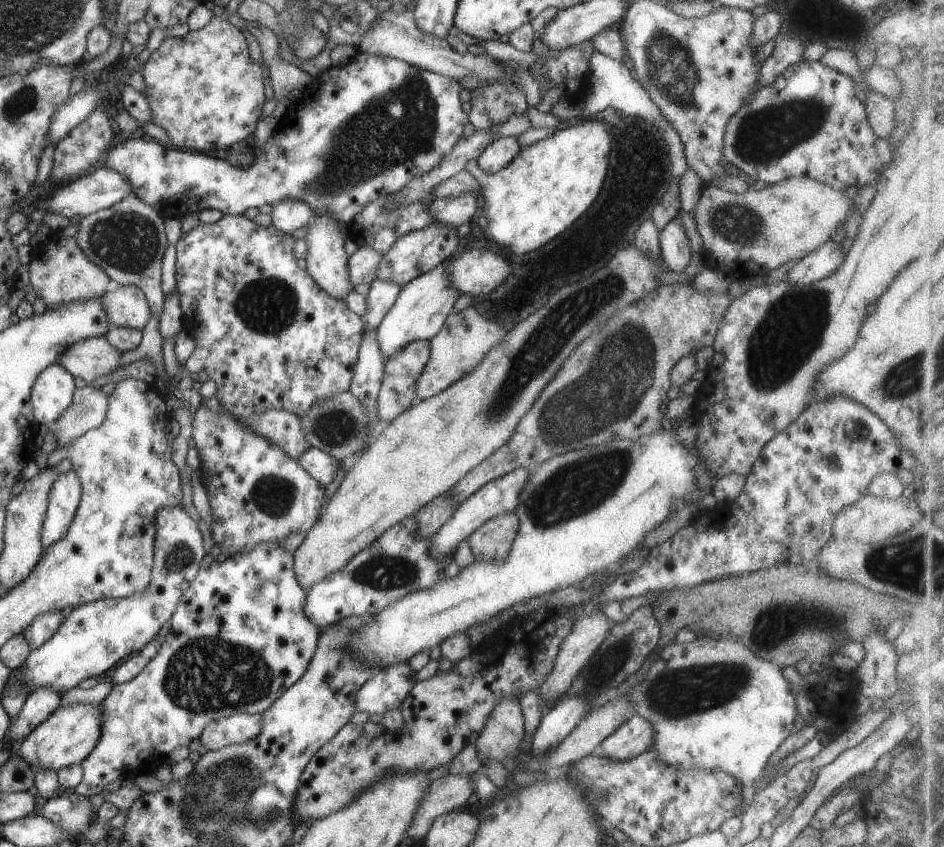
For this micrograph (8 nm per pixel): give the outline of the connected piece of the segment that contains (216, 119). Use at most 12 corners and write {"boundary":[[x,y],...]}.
{"boundary":[[215,15],[139,69],[171,147],[216,155],[269,90]]}

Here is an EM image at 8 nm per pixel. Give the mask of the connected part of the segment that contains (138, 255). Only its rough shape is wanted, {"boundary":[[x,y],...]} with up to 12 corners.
{"boundary":[[129,193],[81,217],[75,240],[158,319],[164,219]]}

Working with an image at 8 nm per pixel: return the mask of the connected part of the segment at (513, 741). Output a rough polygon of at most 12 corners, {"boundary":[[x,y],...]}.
{"boundary":[[501,699],[473,744],[480,762],[517,756],[524,738],[517,699]]}

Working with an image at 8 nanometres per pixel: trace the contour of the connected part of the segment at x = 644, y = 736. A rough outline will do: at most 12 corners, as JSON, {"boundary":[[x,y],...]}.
{"boundary":[[633,714],[600,742],[605,761],[649,748],[650,722]]}

